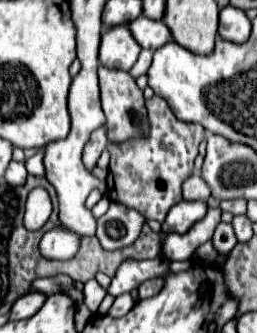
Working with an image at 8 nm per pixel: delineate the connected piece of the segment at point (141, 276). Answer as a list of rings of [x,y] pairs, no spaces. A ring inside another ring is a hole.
[[[164,257],[152,259],[152,261],[128,259],[118,267],[106,293],[112,297],[118,297],[122,293],[130,293],[132,289],[136,289],[138,285],[142,285],[144,281],[148,281],[152,277],[168,277],[168,275],[170,275],[170,261]]]

